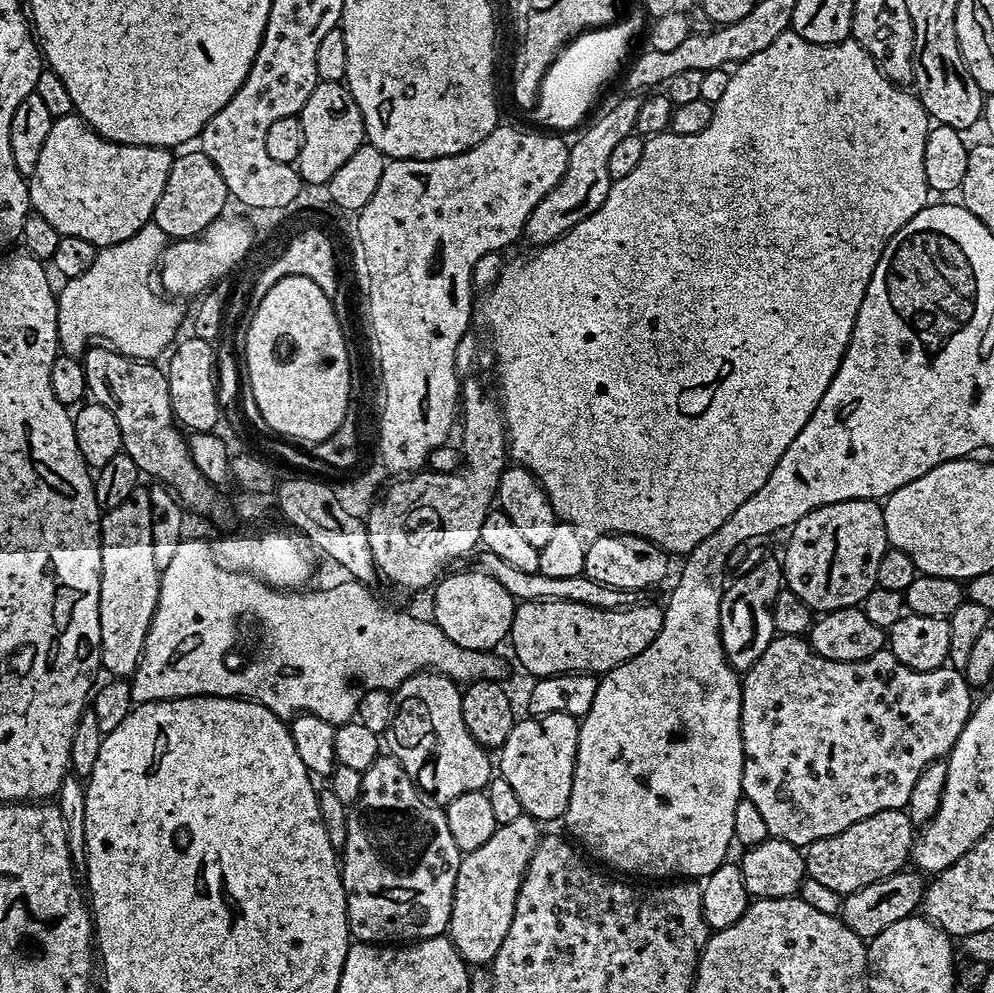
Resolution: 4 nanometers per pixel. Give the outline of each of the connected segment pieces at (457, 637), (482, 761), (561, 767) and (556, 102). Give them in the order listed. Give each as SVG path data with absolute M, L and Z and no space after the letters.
M474 570L474 572L456 572L452 576L456 584L435 585L432 596L431 619L436 625L458 646L466 650L486 652L499 649L499 644L509 639L512 635L512 623L518 601L502 586L498 579L490 574Z
M417 672L395 689L394 700L396 713L393 714L392 725L386 733L387 751L400 763L402 770L410 774L417 788L429 800L446 806L454 798L458 798L458 794L478 792L488 787L488 782L494 775L494 760L493 757L492 760L488 757L491 756L489 749L480 745L472 737L470 730L466 730L466 722L462 718L462 692L457 681L440 672Z
M564 712L517 719L506 742L498 749L498 772L510 782L525 813L537 822L559 821L570 802L576 769L576 747L580 745L577 717Z
M637 10L630 13L625 20L624 17L617 19L616 23L609 24L607 28L594 28L591 32L583 32L557 54L556 61L550 66L546 78L542 78L540 97L537 98L534 109L536 120L540 123L537 125L541 129L579 129L585 123L584 115L591 110L596 95L611 82L612 75L620 67L625 67L629 59L628 47L631 46L632 39L639 34L644 20L646 21L645 13Z

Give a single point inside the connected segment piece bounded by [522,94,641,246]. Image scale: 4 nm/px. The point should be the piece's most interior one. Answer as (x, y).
(583, 188)

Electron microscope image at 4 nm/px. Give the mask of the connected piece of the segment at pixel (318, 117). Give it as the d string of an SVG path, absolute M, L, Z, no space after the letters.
M321 80L314 86L314 94L306 98L306 106L302 106L299 117L302 150L294 167L305 185L327 185L335 172L353 156L354 150L366 142L362 110L358 110L358 102L354 102L354 94L350 94L347 83Z

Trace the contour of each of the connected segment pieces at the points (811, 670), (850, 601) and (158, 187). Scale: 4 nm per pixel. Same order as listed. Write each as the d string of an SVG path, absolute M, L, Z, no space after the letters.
M777 634L772 637L770 646L762 650L762 658L758 658L758 662L754 662L754 666L750 666L742 676L740 729L744 747L744 769L740 787L743 799L758 806L758 811L762 813L762 819L766 822L769 837L785 840L803 850L822 838L830 838L854 826L854 822L862 822L862 818L870 818L870 814L904 808L910 798L910 790L914 790L914 782L918 782L918 774L922 774L922 770L926 770L930 762L947 757L954 742L958 742L958 734L962 734L973 707L974 692L964 679L961 669L945 666L929 672L915 672L910 666L898 662L898 658L894 658L891 650L874 654L862 662L834 662L830 658L819 656L807 639Z
M843 500L814 508L810 514L792 525L787 536L788 545L782 555L786 588L820 614L863 605L866 594L870 594L870 590L876 587L878 562L882 562L882 554L890 547L884 510L875 500Z
M58 116L53 119L50 134L46 134L46 146L42 146L42 154L38 154L34 174L27 177L28 202L35 215L46 218L61 236L86 238L97 250L108 248L111 244L126 242L126 238L151 221L154 206L158 206L158 198L162 198L162 190L166 190L173 159L173 153L167 148L115 144L102 138L80 116Z

